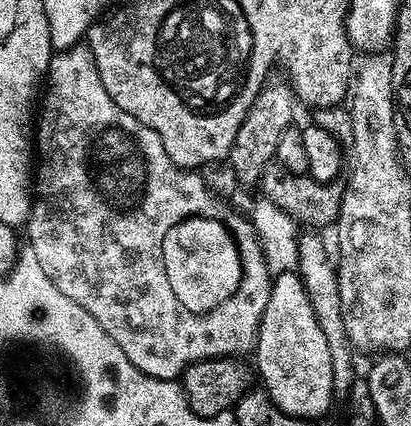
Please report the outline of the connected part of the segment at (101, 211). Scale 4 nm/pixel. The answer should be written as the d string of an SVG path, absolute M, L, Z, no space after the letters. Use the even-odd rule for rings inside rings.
M81 43L59 50L48 65L46 88L42 93L38 120L34 125L34 153L38 164L34 169L34 200L26 226L27 244L38 259L38 267L46 271L50 283L54 283L54 287L58 287L58 291L62 291L66 299L74 299L78 307L86 307L86 311L90 311L102 331L106 331L106 335L110 335L110 339L114 339L114 343L122 347L122 355L126 355L126 359L134 363L136 372L163 381L176 381L188 366L199 361L215 357L240 359L245 356L243 353L251 354L255 350L256 336L262 323L262 311L266 311L266 299L270 299L272 290L272 277L264 261L260 241L256 238L256 228L247 216L236 217L232 221L231 233L216 218L216 212L220 209L216 202L218 197L203 176L190 169L179 169L170 159L170 155L166 155L162 139L158 139L158 135L150 131L150 127L146 127L146 123L138 123L134 115L126 115L126 111L122 111L122 107L118 107L118 103L114 103L114 99L106 95L106 87L102 87L102 75L98 75L87 44Z

